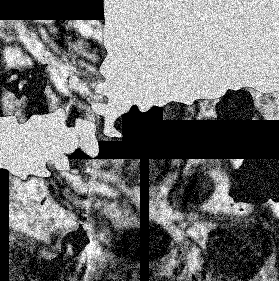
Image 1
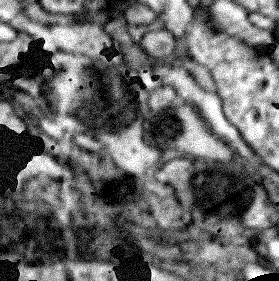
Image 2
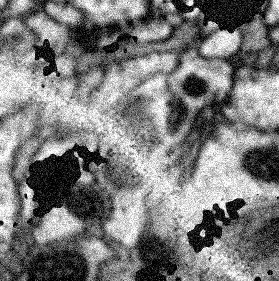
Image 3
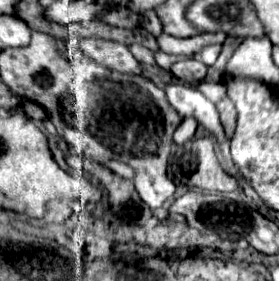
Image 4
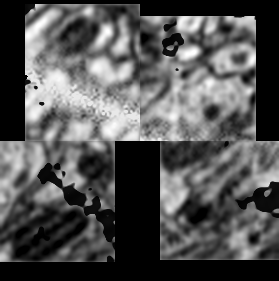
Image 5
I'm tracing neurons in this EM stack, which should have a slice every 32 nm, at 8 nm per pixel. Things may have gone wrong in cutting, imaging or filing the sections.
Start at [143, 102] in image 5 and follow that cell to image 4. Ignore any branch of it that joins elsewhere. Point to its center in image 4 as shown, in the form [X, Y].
[116, 57]

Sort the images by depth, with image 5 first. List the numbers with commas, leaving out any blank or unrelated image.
5, 4, 3, 2, 1

